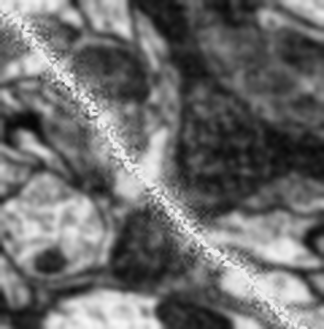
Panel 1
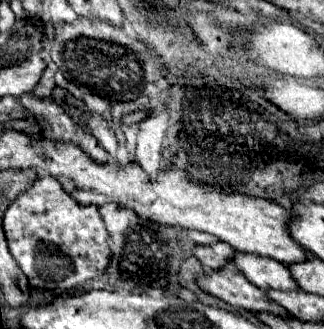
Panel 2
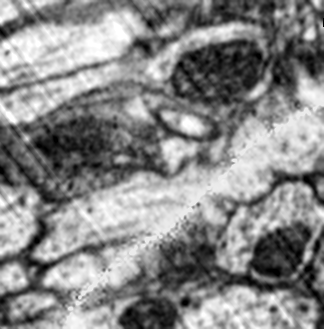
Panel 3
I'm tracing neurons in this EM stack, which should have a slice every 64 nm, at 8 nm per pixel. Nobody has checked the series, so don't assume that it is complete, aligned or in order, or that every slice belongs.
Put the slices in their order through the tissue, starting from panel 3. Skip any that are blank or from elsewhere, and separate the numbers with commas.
3, 2, 1

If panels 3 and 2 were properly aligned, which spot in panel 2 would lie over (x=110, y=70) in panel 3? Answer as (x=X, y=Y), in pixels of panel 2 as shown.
(x=207, y=65)

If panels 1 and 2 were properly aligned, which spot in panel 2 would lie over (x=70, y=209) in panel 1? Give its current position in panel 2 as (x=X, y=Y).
(x=76, y=216)

